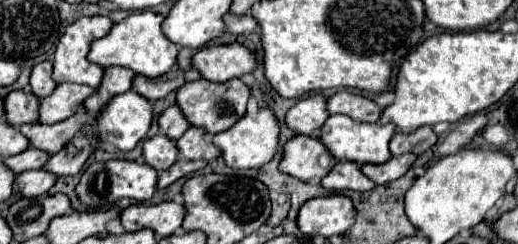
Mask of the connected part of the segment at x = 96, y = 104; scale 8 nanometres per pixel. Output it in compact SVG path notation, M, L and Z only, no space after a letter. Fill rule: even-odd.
M107 67L103 73L101 85L95 89L95 93L91 97L87 97L83 101L83 107L91 113L99 113L103 109L103 103L107 103L107 99L111 99L111 95L125 93L131 89L133 77L135 77L135 73L127 71L125 67Z

